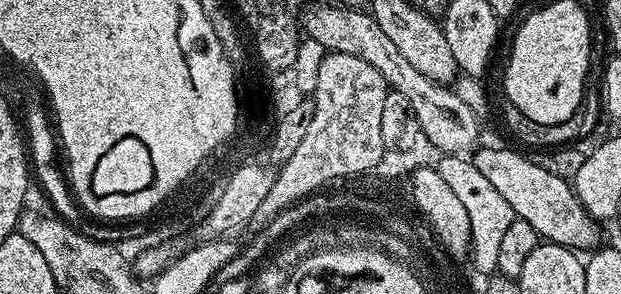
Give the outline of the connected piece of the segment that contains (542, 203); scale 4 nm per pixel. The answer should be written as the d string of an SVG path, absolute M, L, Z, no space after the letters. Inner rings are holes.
M478 149L471 158L475 168L479 168L480 172L491 180L492 187L502 193L504 200L507 200L516 217L527 220L527 224L531 224L531 228L535 228L535 232L544 241L553 242L557 246L567 246L574 252L582 252L581 250L589 252L598 245L598 219L585 212L583 204L577 199L577 193L568 181L554 176L544 168L539 168L538 164L532 163L529 156L525 156L521 162L521 190L509 190L513 186L512 152L509 150L480 150Z

